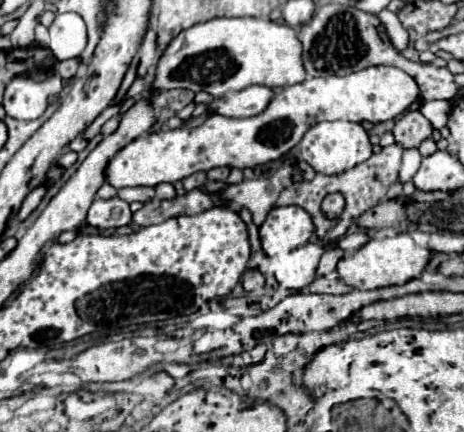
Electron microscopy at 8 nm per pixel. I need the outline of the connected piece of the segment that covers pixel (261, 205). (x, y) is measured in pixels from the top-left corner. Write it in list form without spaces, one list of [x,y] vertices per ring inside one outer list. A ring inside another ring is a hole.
[[[286,159],[276,175],[270,175],[266,181],[242,181],[240,185],[230,185],[218,193],[218,197],[224,207],[230,207],[236,213],[248,209],[252,213],[254,225],[260,227],[266,219],[266,213],[270,213],[274,207],[280,191],[294,181],[294,173],[294,159]]]

